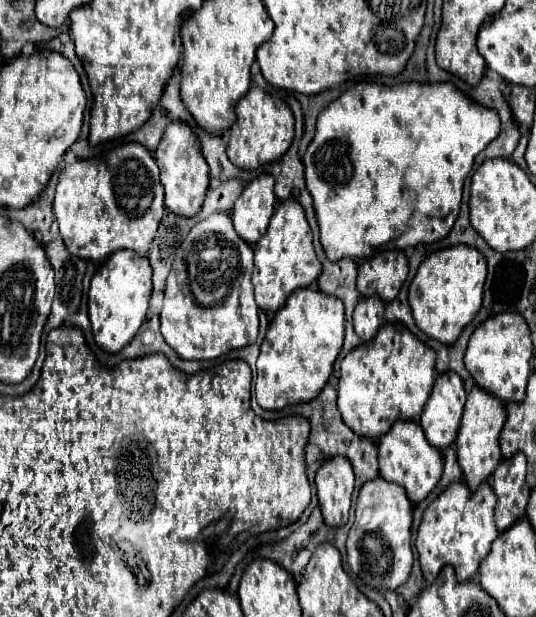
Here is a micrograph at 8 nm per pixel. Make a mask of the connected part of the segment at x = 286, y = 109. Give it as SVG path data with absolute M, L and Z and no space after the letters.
M250 88L248 94L236 106L236 122L230 128L228 158L234 166L244 170L256 170L262 164L276 162L286 154L294 140L294 114L290 106L262 92L260 88Z

